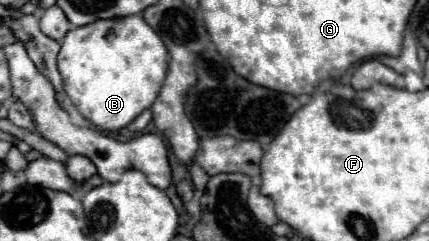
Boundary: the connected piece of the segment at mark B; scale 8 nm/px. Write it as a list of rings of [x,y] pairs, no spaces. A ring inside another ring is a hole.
[[[120,16],[118,20],[96,20],[94,24],[86,24],[70,30],[58,54],[58,70],[64,80],[64,92],[70,102],[90,120],[92,126],[100,130],[120,130],[128,126],[138,114],[152,106],[156,100],[162,82],[168,70],[168,52],[162,44],[160,36],[138,16]]]

